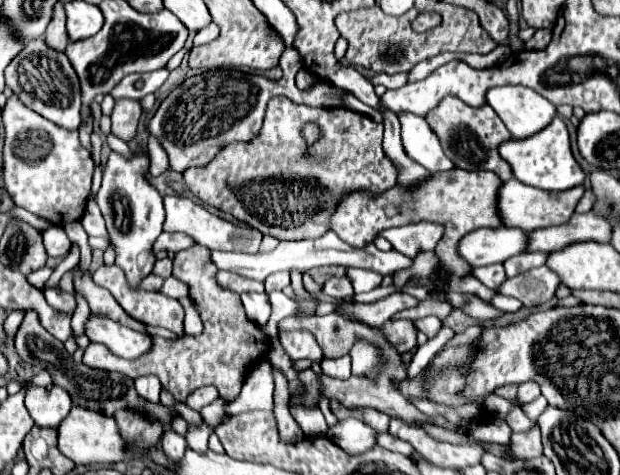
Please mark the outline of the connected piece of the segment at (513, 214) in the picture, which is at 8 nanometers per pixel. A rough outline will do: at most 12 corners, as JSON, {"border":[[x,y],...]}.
{"border":[[517,179],[499,189],[507,227],[563,225],[585,185],[551,191]]}

